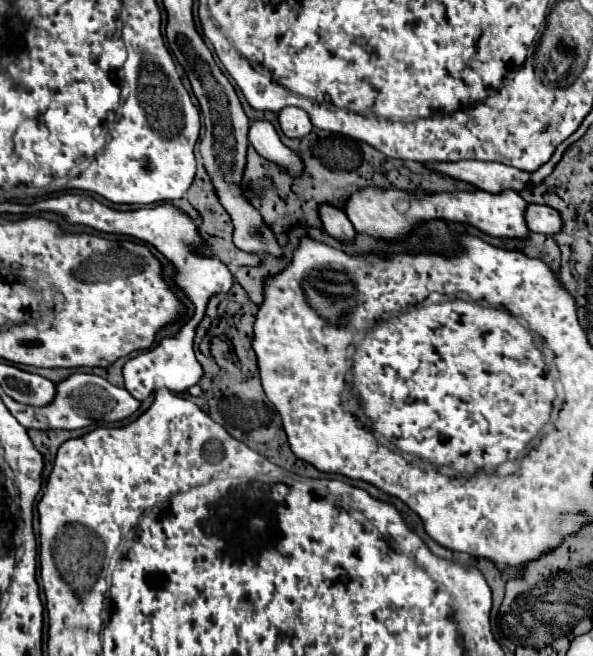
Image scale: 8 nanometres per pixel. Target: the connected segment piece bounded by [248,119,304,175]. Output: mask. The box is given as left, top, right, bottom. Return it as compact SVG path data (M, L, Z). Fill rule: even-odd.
M262 119L262 121L254 121L250 123L250 131L248 131L248 141L250 145L268 161L280 163L282 167L286 167L292 175L298 175L302 171L302 161L300 157L290 151L278 137L276 129L272 127L270 121Z

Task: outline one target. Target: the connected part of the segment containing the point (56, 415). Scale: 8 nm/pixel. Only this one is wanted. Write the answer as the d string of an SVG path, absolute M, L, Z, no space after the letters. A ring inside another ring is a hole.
M72 373L64 381L56 383L56 399L44 407L32 407L14 401L12 397L4 401L8 411L26 427L34 429L80 429L90 425L104 425L114 423L130 417L138 407L140 401L136 401L126 389L112 385L104 377L90 375L90 373Z

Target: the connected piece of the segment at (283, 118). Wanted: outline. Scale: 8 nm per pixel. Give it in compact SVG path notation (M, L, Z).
M284 107L278 113L278 121L280 121L280 129L286 137L298 139L304 137L312 131L312 123L308 119L308 113L298 109L298 107Z

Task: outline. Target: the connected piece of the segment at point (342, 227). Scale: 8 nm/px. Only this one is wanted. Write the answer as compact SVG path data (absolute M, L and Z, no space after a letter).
M324 203L324 207L320 207L320 219L330 235L338 239L354 239L354 227L342 209Z

